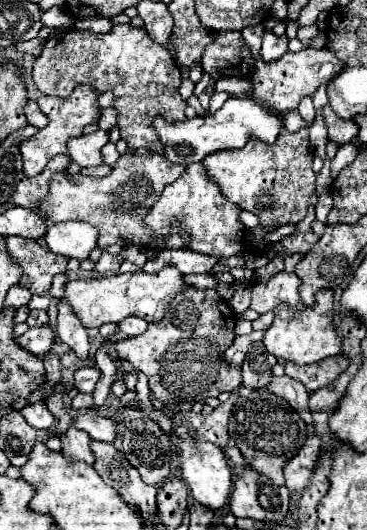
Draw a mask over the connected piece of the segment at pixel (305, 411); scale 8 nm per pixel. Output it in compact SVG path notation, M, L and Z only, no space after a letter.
M273 376L271 382L267 384L267 390L273 392L273 394L277 394L277 396L281 396L281 398L285 398L285 400L291 404L291 408L295 408L295 410L299 412L299 416L301 416L309 426L313 424L311 412L309 412L309 406L307 406L307 402L309 402L309 392L305 390L305 386L303 386L301 382L293 380L293 378L289 378L289 376L279 376L279 378Z

